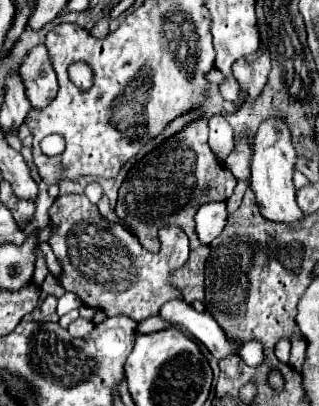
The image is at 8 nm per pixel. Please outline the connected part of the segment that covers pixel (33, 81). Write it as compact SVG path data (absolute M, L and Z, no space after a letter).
M38 45L22 63L20 79L26 87L26 95L32 107L44 109L58 93L56 73L48 61L48 51L44 45Z

